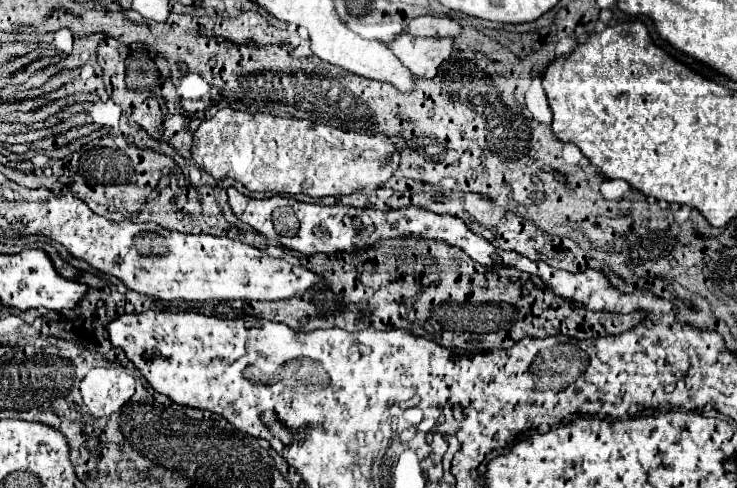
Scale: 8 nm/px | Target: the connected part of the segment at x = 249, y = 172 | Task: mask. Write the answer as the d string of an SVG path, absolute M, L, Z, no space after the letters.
M232 108L218 110L216 116L204 120L192 136L192 160L196 166L204 168L216 180L234 178L250 192L286 192L286 194L306 194L312 198L324 196L346 196L364 188L376 188L384 184L398 168L400 154L394 144L378 134L344 132L324 124L312 124L310 120L296 118L276 118L270 114L250 114Z

